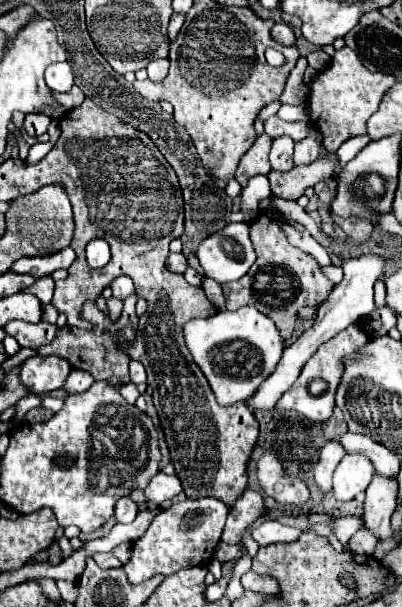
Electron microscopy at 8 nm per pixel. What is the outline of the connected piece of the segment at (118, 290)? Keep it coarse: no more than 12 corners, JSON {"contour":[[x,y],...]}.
{"contour":[[128,276],[112,282],[114,298],[134,294],[134,282]]}

